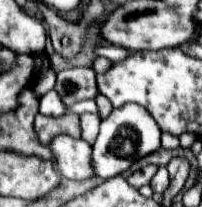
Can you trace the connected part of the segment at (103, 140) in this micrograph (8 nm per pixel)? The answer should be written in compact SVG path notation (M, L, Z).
M128 103L122 109L114 109L100 125L100 133L98 139L92 147L92 163L94 163L94 171L98 177L102 179L110 179L116 177L124 171L130 169L130 165L154 151L160 149L160 129L158 123L154 121L154 117L150 117L150 113L146 109L142 109L140 105Z

